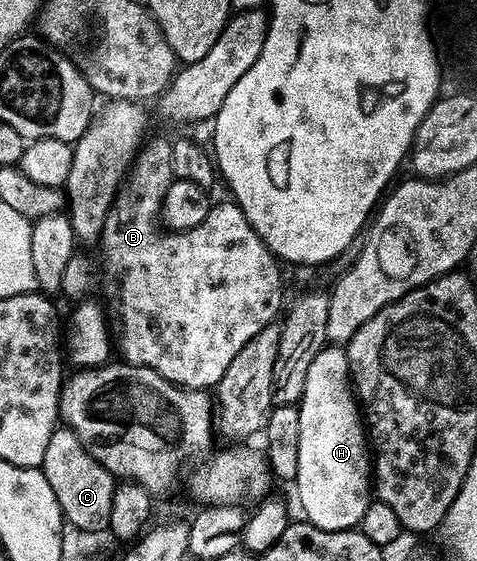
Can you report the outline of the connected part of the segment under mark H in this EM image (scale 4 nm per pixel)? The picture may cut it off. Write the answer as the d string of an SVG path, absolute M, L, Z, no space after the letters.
M325 345L318 356L310 360L306 388L298 405L302 428L298 431L298 472L294 489L304 509L303 517L323 530L359 527L374 482L370 477L366 423L348 372L348 351L343 345Z

